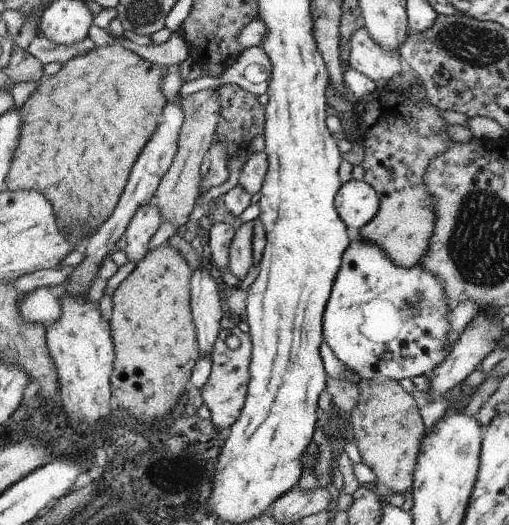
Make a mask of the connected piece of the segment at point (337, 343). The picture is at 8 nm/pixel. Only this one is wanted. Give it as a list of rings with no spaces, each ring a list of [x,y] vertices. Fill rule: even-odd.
[[[363,239],[353,240],[348,245],[345,265],[340,266],[341,277],[337,277],[337,289],[332,289],[333,301],[328,301],[329,313],[325,313],[325,343],[341,363],[363,380],[389,378],[399,382],[428,374],[447,360],[453,347],[448,341],[453,306],[439,276],[421,264],[410,268],[398,266],[384,249]]]

